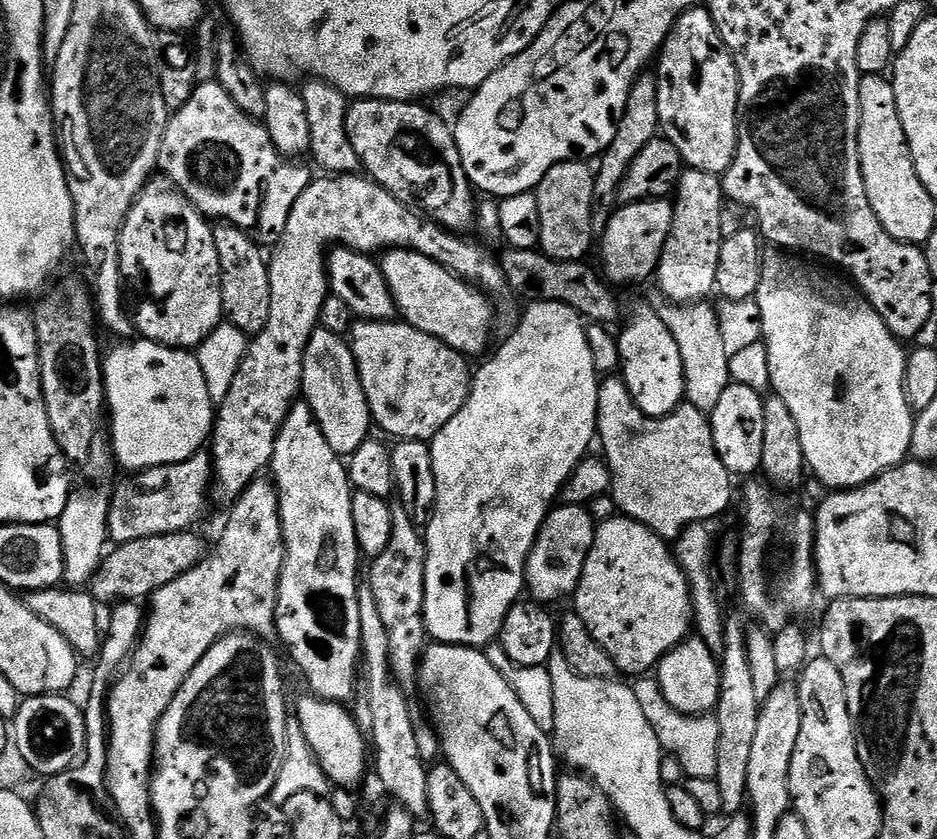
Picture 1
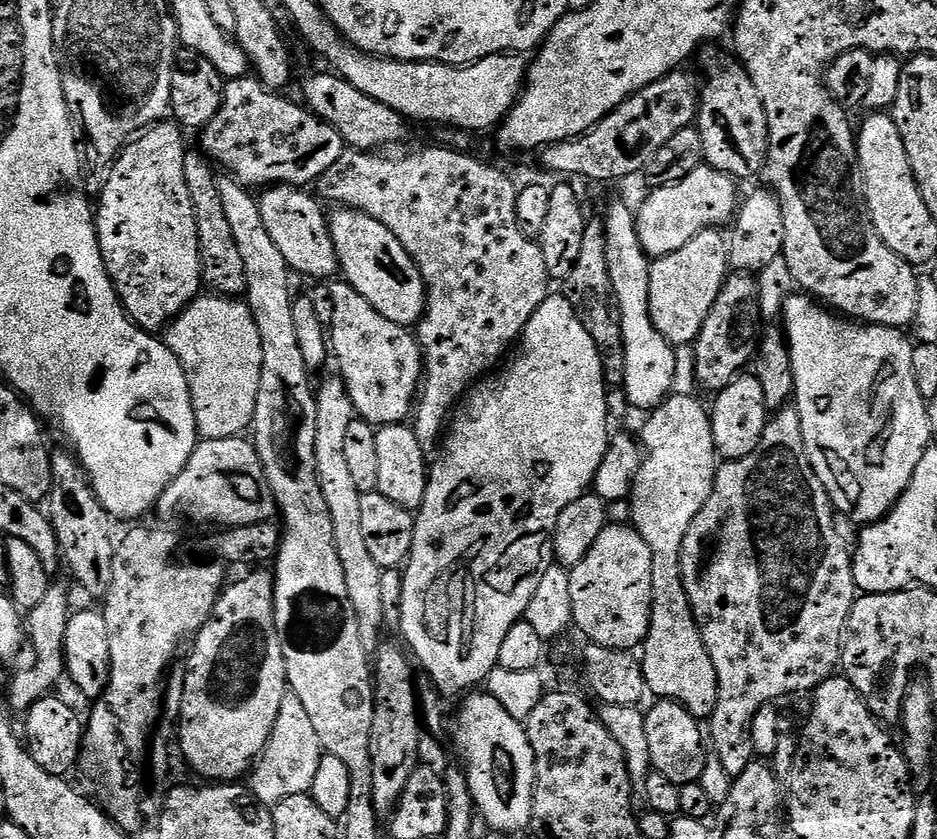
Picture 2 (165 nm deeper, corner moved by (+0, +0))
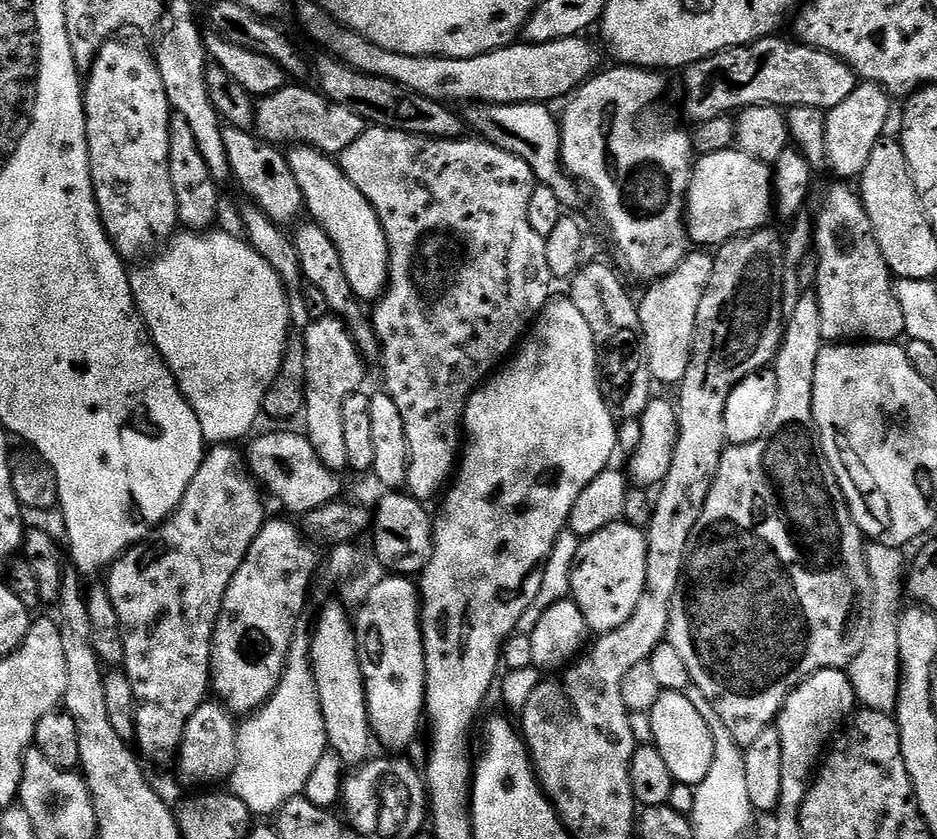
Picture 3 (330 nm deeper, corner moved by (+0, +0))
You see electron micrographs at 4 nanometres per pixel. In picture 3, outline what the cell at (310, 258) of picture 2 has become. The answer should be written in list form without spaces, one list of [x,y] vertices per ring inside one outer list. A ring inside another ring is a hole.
[[[225,127],[224,141],[232,167],[232,180],[240,183],[241,190],[252,199],[249,201],[265,212],[275,224],[295,225],[298,220],[296,215],[305,211],[304,195],[302,190],[298,190],[298,182],[294,178],[294,170],[290,170],[287,155],[277,145],[261,140],[255,131]]]

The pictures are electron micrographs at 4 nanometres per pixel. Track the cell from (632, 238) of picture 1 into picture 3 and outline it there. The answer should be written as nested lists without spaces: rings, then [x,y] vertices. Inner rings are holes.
[[[729,150],[710,154],[693,167],[690,198],[684,204],[684,224],[693,245],[715,249],[735,236],[761,231],[771,216],[774,216],[774,172],[761,160],[739,150]]]

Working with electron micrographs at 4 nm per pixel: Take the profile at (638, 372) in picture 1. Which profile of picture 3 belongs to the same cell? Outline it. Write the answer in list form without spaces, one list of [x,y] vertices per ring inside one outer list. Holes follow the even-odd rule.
[[[472,102],[465,108],[468,109],[463,109],[462,112],[464,123],[471,131],[472,128],[476,131],[473,133],[479,134],[488,143],[522,158],[522,162],[526,162],[526,166],[530,166],[537,181],[550,186],[550,190],[554,190],[554,194],[558,194],[565,209],[572,210],[572,207],[580,200],[581,189],[578,187],[577,181],[565,172],[563,164],[560,163],[560,122],[557,113],[552,113],[548,104],[481,104]]]

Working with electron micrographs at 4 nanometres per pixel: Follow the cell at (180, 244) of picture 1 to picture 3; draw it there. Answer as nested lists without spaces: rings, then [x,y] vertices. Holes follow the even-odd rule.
[[[124,38],[107,40],[100,47],[92,67],[87,69],[82,91],[84,114],[88,121],[88,161],[100,220],[117,252],[125,258],[131,258],[155,236],[171,237],[178,228],[178,202],[174,198],[174,186],[170,186],[168,169],[168,127],[172,125],[174,115],[172,105],[166,98],[162,74],[158,74],[155,59],[149,53],[147,56],[138,45],[127,44]]]

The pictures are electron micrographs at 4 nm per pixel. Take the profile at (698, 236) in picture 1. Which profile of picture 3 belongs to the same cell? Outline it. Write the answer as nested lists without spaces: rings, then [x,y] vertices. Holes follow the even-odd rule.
[[[689,251],[688,257],[678,262],[678,266],[670,270],[670,274],[651,281],[645,287],[648,289],[645,290],[644,297],[639,297],[639,335],[644,341],[644,352],[648,356],[646,372],[657,385],[679,386],[684,381],[692,357],[698,306],[702,306],[702,294],[710,282],[713,270],[714,256],[711,251]]]

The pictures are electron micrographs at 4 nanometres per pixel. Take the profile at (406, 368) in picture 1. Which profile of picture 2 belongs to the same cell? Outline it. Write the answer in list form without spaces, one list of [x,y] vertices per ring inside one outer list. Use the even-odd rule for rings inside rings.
[[[347,282],[339,283],[331,285],[330,352],[334,364],[336,360],[340,367],[338,375],[350,394],[357,417],[377,426],[405,423],[413,415],[418,403],[418,389],[424,379],[424,353],[420,351],[417,337],[413,333],[411,336],[408,333],[411,331],[405,325],[382,318],[382,314],[378,314],[378,310],[374,310],[374,306],[370,306],[370,302],[366,302],[366,298],[362,298],[362,294],[358,294],[358,290],[354,290]]]

